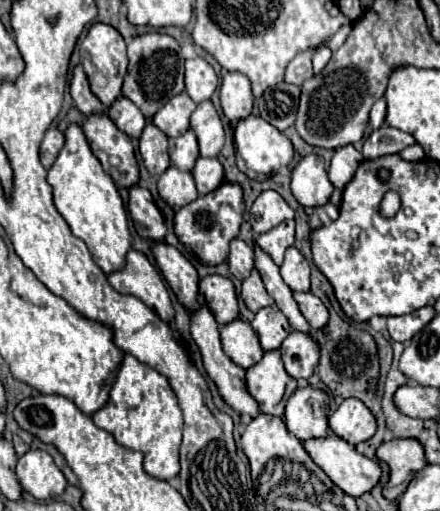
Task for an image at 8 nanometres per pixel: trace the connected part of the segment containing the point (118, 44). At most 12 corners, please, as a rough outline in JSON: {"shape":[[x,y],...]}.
{"shape":[[95,23],[81,65],[103,105],[121,95],[127,55],[121,33]]}

